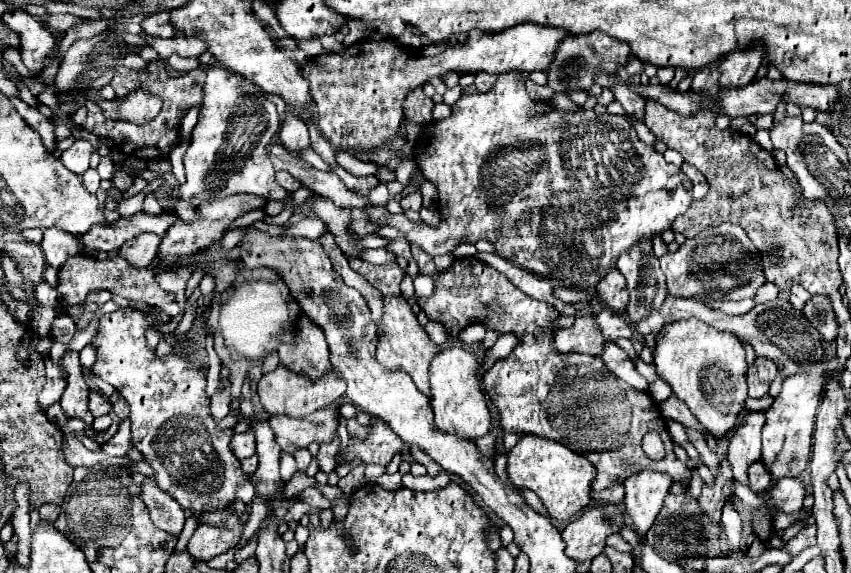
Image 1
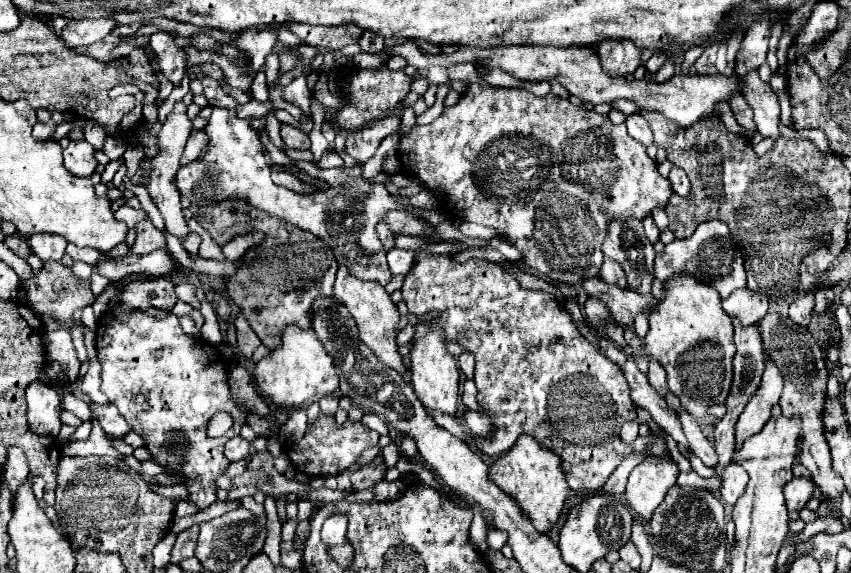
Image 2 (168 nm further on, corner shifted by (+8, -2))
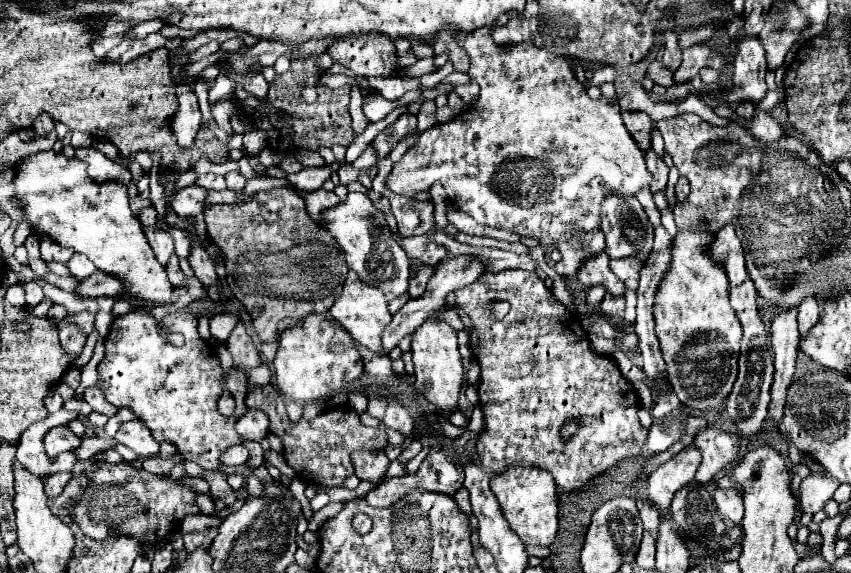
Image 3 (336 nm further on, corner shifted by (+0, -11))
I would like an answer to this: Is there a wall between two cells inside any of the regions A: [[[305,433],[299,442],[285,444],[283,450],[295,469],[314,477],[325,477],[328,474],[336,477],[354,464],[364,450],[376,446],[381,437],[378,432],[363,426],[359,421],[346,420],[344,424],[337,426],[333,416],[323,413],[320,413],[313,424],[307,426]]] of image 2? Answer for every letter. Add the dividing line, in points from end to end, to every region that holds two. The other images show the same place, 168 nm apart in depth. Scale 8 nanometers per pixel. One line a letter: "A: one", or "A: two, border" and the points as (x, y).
A: one

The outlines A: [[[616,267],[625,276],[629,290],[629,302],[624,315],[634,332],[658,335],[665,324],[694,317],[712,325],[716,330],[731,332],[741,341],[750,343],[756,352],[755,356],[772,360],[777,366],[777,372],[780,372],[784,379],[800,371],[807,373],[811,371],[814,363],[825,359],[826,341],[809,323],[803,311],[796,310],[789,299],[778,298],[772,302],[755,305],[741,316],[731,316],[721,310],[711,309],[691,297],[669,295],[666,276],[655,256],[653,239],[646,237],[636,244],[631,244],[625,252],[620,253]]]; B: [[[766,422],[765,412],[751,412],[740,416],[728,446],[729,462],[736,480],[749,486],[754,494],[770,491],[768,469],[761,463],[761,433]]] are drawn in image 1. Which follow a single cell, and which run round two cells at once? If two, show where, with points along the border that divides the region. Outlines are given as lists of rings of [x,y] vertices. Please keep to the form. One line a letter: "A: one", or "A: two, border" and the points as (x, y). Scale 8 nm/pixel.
A: two, border (668, 294), (663, 299), (661, 305), (647, 314), (634, 328)
B: two, border (760, 459), (755, 460), (746, 470), (749, 485)

